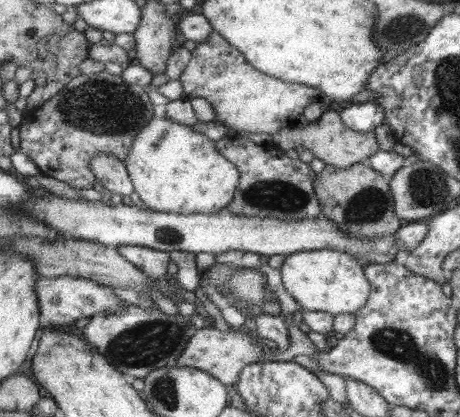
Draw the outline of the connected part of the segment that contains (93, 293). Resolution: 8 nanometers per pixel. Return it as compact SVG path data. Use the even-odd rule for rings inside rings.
M63 275L62 277L38 278L36 292L41 304L41 323L46 328L60 329L73 324L82 317L92 318L96 314L116 313L125 303L112 287L81 276Z

